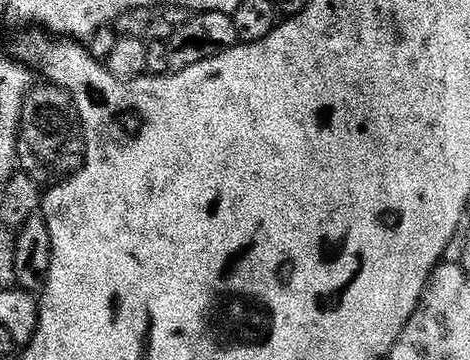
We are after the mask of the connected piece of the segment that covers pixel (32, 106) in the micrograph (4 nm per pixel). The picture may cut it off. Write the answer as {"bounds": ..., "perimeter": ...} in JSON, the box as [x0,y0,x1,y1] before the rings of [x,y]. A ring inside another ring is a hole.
{"bounds":[22,82,85,174],"perimeter":[[[43,82],[43,85],[32,87],[23,100],[22,139],[52,168],[62,174],[74,174],[83,167],[85,144],[83,123],[75,105],[75,99],[65,88],[58,84]]]}

